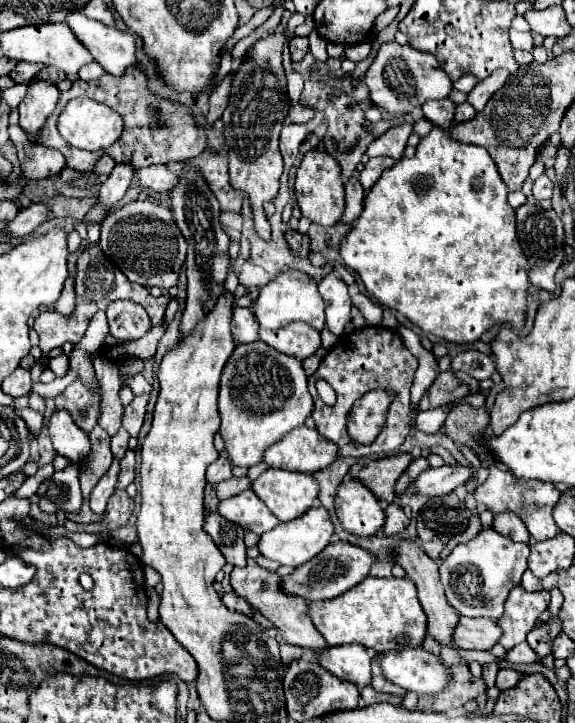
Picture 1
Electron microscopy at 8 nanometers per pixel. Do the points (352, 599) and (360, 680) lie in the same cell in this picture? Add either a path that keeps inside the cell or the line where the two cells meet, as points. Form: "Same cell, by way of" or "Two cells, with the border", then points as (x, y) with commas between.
Two cells, with the border (328, 647), (344, 646), (357, 643), (358, 645), (365, 646), (366, 649), (372, 649), (372, 651), (374, 651), (376, 655)

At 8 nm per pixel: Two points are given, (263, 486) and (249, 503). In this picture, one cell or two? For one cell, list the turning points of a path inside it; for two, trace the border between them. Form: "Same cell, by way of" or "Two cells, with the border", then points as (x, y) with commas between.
Two cells, with the border (252, 489), (265, 502), (267, 508), (279, 519), (280, 523)

